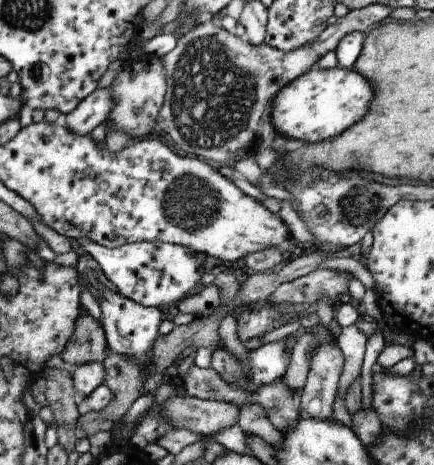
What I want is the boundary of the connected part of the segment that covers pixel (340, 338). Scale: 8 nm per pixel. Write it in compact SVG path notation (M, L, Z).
M355 325L342 327L334 343L342 351L345 363L339 378L339 392L345 398L346 390L360 376L367 336Z

